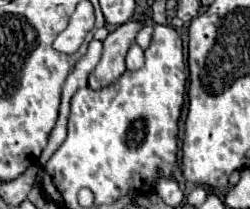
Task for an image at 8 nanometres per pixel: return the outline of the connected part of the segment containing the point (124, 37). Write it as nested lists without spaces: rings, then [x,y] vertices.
[[[128,21],[104,39],[102,59],[88,77],[88,86],[91,89],[99,90],[112,85],[126,71],[124,65],[126,49],[134,41],[140,27],[142,27],[140,21]]]

